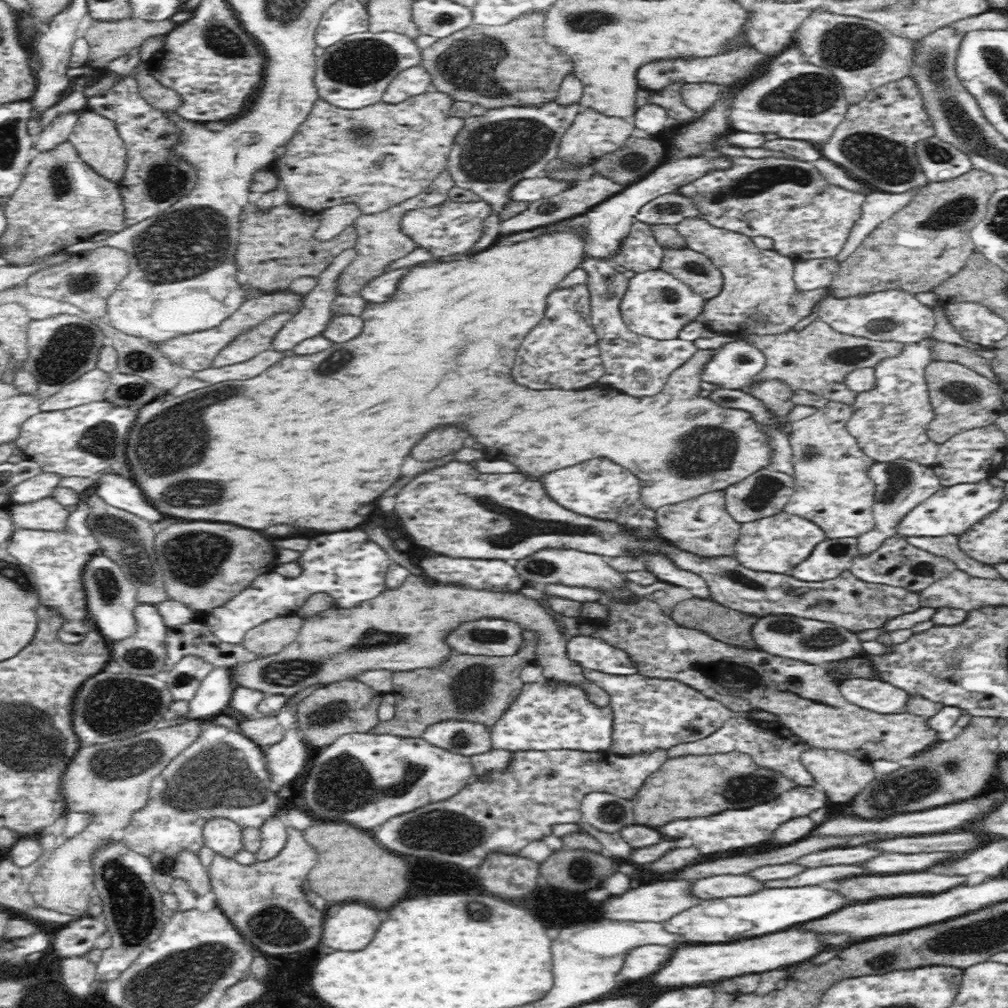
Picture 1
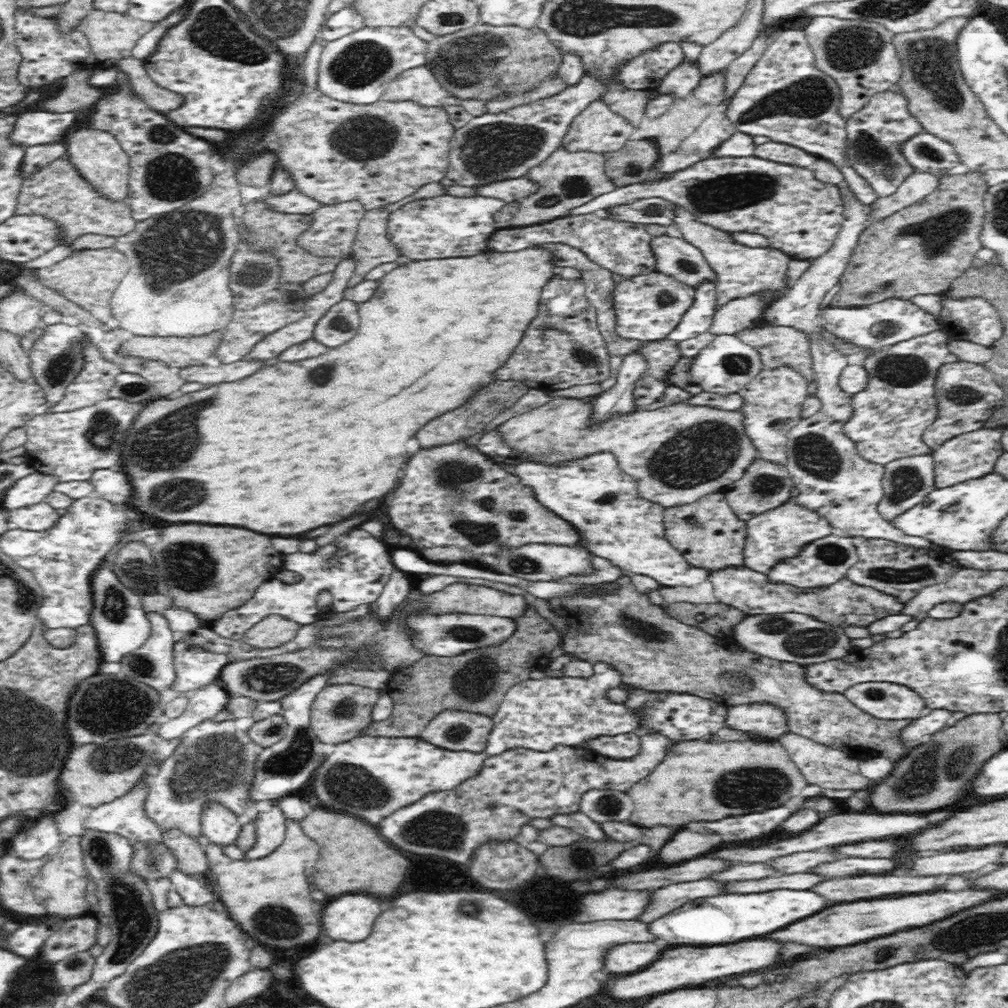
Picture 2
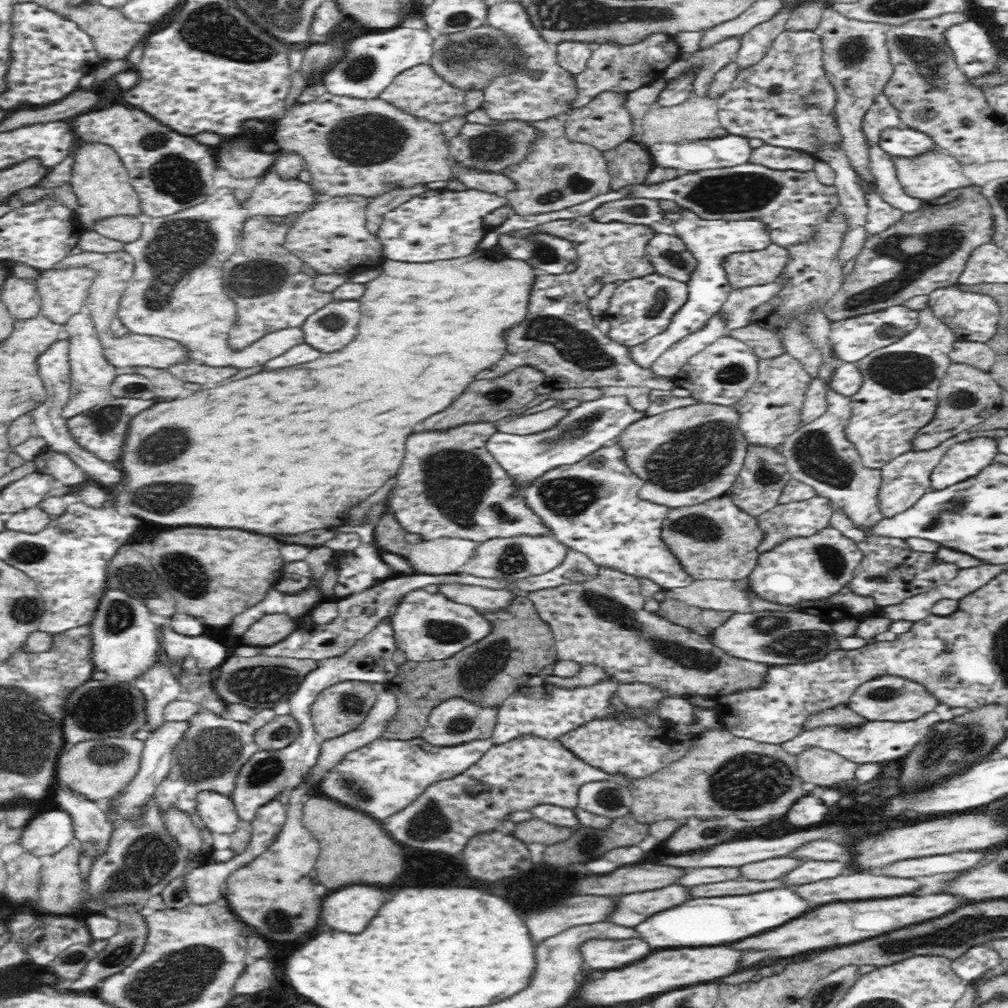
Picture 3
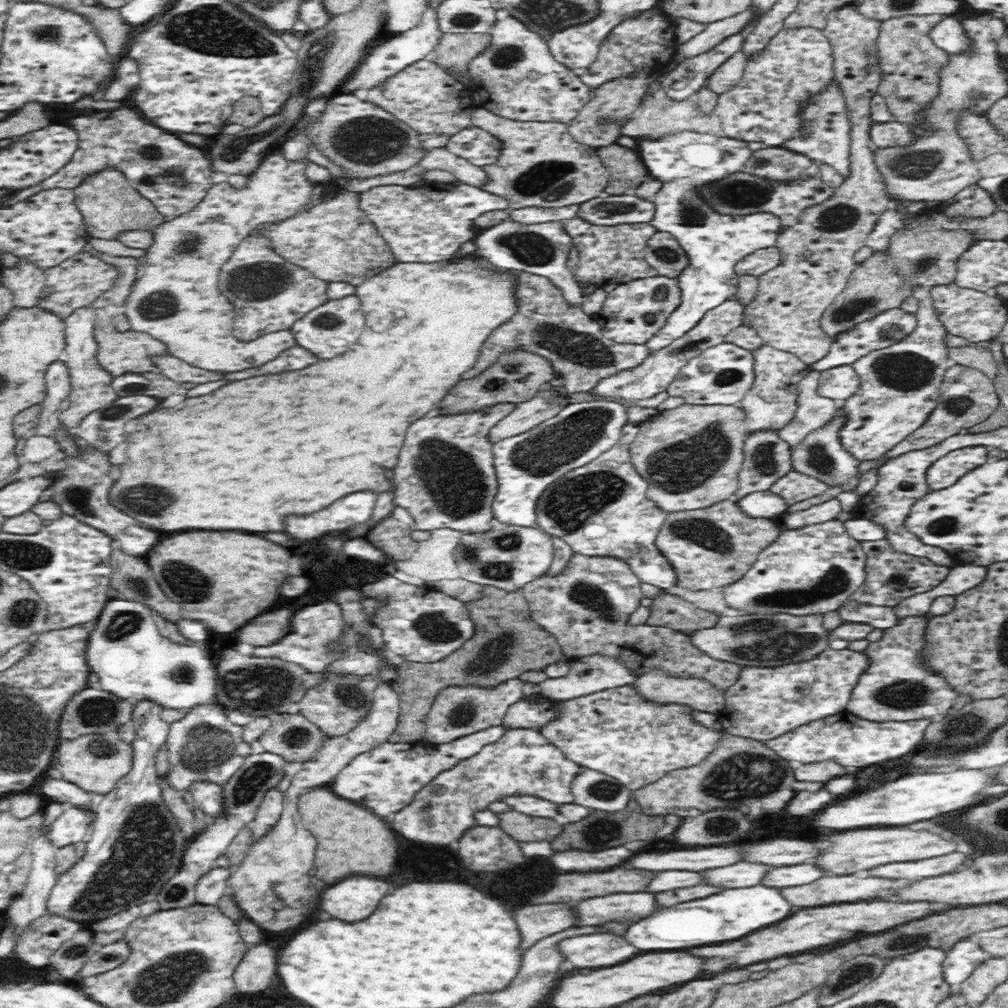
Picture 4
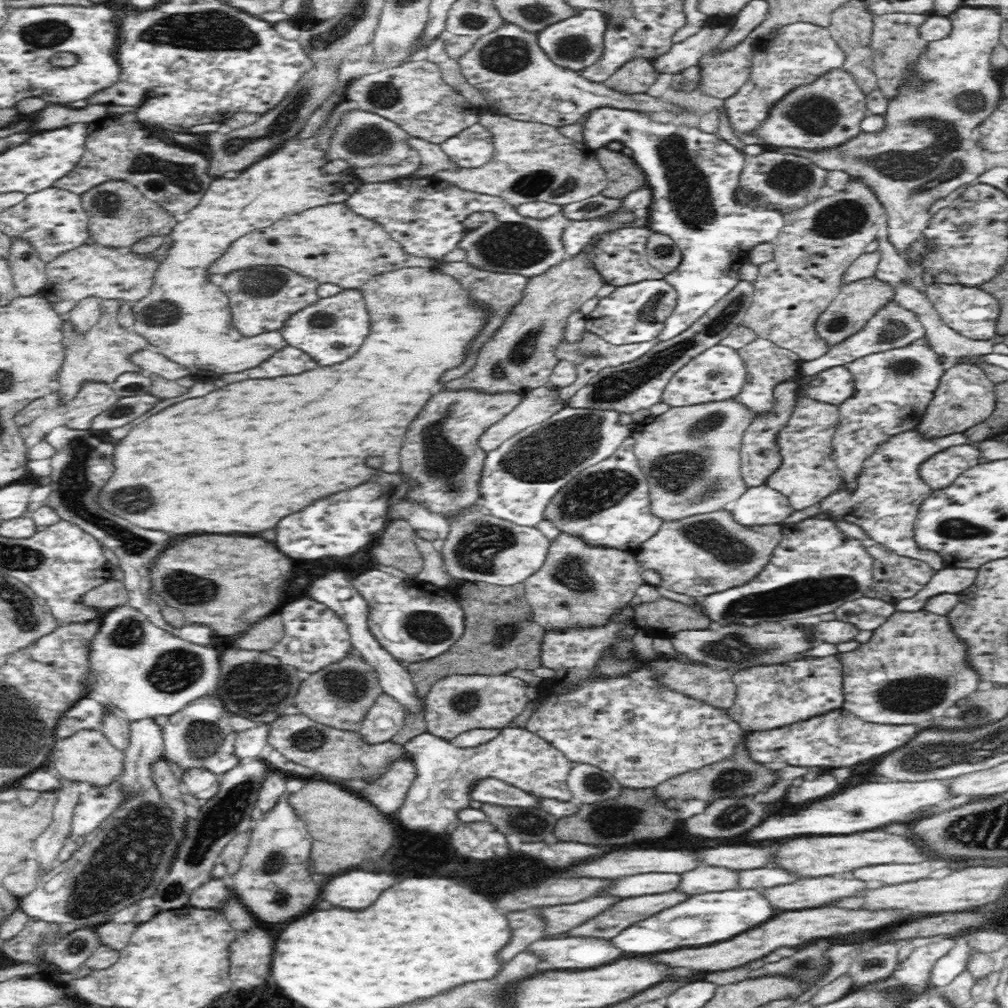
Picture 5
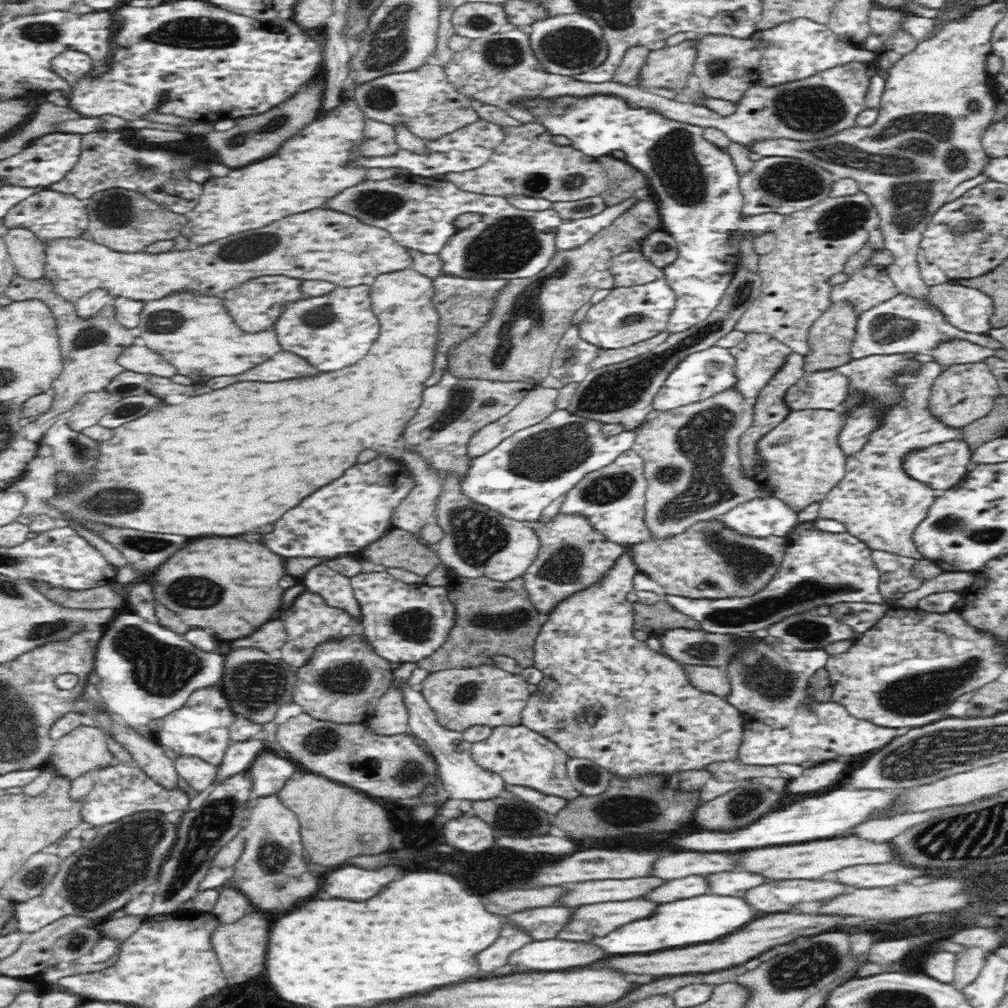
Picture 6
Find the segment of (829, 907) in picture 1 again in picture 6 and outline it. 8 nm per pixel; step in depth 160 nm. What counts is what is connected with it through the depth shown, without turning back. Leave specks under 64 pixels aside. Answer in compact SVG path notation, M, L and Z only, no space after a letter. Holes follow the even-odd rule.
M694 896L686 900L676 900L668 904L660 904L652 910L650 918L640 918L636 922L624 924L618 930L606 934L604 938L592 938L590 944L602 948L608 954L642 954L642 952L656 952L664 948L676 946L690 946L712 942L720 936L734 932L748 924L756 914L748 910L748 904L742 898L720 898L720 896Z

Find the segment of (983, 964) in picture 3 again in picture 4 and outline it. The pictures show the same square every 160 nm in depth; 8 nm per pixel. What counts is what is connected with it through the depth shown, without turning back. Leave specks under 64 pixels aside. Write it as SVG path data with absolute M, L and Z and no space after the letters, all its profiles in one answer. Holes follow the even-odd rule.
M968 939L956 942L947 950L946 959L941 967L944 982L948 986L960 986L972 974L974 967L990 957L990 954L982 951L978 944Z

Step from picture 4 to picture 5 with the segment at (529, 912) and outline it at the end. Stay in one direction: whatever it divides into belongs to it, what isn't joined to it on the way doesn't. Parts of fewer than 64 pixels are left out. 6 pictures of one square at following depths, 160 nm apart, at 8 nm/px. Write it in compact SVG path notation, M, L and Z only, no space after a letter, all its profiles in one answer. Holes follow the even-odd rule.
M514 912L508 914L508 926L512 930L512 936L504 948L496 954L500 962L512 960L518 952L524 952L524 948L540 938L544 938L544 922L538 916L530 916L528 912Z

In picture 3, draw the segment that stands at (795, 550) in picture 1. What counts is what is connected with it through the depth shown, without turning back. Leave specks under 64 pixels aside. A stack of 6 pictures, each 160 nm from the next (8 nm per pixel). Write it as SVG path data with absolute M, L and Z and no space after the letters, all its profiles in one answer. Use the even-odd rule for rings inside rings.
M820 495L803 502L777 505L757 517L760 527L766 531L759 551L770 550L791 536L816 534L817 530L830 525L834 511L836 510L830 499Z

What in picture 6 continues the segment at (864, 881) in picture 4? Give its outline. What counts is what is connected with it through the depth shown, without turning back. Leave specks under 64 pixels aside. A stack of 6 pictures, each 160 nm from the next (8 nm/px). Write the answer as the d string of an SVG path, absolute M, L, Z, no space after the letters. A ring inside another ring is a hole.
M780 880L760 884L744 894L744 900L752 910L758 912L786 912L800 902L818 902L820 898L834 898L848 892L848 886L820 880Z

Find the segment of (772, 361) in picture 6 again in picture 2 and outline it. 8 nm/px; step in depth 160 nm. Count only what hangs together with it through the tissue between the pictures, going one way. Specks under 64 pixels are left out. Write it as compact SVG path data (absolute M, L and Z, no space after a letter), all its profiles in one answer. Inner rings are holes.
M784 365L763 368L746 388L740 390L743 403L739 410L743 414L744 432L758 451L758 458L785 465L787 432L791 429L786 422L790 417L796 419L800 416L808 396L808 384L809 380L796 367Z

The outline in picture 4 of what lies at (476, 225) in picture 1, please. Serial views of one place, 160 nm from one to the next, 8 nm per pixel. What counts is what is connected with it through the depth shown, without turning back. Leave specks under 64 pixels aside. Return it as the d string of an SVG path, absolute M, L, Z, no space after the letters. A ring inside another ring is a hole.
M455 182L445 185L426 183L419 187L375 186L359 193L359 207L387 240L398 262L437 263L452 260L452 256L456 256L454 252L460 250L460 244L474 238L476 232L472 228L476 226L472 220L491 210L508 211L509 202L476 186Z

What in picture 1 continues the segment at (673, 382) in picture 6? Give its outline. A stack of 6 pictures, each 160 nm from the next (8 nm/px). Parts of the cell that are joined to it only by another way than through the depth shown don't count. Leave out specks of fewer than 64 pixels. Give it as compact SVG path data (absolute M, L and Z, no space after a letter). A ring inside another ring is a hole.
M743 339L730 340L713 349L711 357L704 363L702 382L709 382L718 388L726 388L726 390L741 389L764 368L765 360L763 352Z

